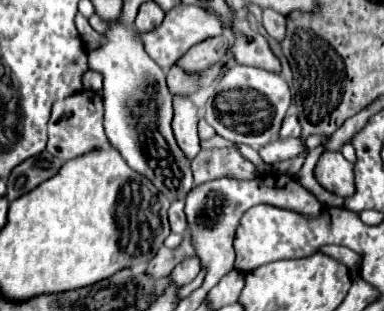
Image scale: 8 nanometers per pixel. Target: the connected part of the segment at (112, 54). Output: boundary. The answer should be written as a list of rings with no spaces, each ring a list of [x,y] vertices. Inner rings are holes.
[[[111,26],[105,34],[105,44],[89,52],[89,68],[103,74],[105,134],[113,148],[123,154],[125,162],[147,176],[161,194],[171,202],[185,200],[193,188],[193,172],[171,132],[173,94],[165,86],[165,72],[147,56],[137,34],[137,30],[127,26]]]

